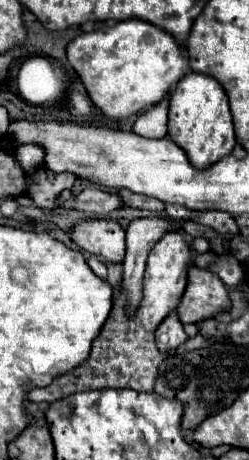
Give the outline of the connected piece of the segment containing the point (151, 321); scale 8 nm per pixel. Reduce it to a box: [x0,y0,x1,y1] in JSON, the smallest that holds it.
[28,231,192,402]

